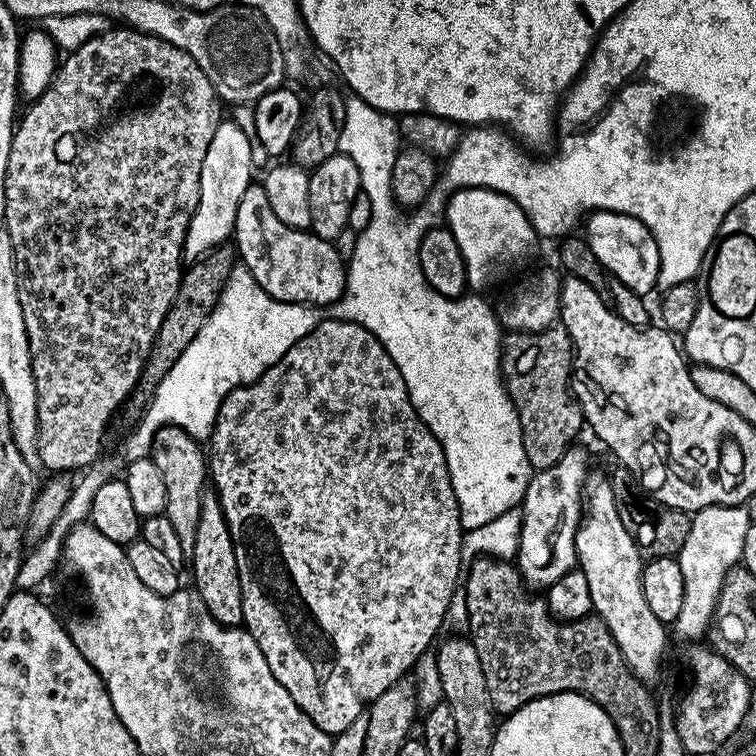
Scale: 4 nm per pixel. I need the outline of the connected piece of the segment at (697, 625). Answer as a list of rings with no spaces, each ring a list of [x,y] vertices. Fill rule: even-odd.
[[[719,504],[701,508],[691,517],[690,534],[678,553],[682,566],[684,597],[682,611],[678,613],[674,631],[688,642],[700,642],[707,628],[711,629],[716,614],[718,594],[722,582],[731,568],[737,567],[744,558],[744,543],[748,533],[747,507],[738,504]]]

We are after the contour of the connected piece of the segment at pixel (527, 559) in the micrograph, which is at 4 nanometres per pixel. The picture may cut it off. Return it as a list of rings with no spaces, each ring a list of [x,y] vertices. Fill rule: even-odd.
[[[569,447],[564,456],[554,462],[554,466],[539,469],[529,480],[522,501],[520,548],[514,563],[520,569],[525,585],[536,590],[551,588],[560,581],[562,574],[573,571],[578,564],[576,532],[581,524],[590,467],[587,454],[576,447]]]

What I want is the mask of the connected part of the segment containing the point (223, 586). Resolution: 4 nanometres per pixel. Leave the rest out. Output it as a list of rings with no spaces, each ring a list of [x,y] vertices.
[[[205,491],[202,498],[202,506],[198,514],[198,534],[194,538],[194,550],[190,553],[190,568],[192,564],[192,576],[196,579],[194,591],[200,595],[202,602],[210,610],[210,614],[220,624],[240,626],[244,623],[244,611],[242,610],[242,590],[240,589],[240,575],[236,569],[236,555],[232,545],[232,536],[228,532],[228,523],[224,517],[224,507],[220,505],[220,498],[215,491]]]

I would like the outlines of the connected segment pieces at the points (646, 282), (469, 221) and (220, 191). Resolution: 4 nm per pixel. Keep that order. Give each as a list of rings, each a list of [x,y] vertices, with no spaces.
[[[594,212],[587,217],[586,239],[594,258],[603,266],[612,280],[621,280],[630,290],[648,294],[656,288],[660,269],[660,251],[651,230],[638,218],[617,212]]]
[[[462,188],[447,197],[446,216],[447,212],[446,227],[454,234],[458,250],[462,250],[469,289],[492,288],[503,280],[511,281],[529,267],[538,237],[518,202],[494,190]]]
[[[221,119],[220,125],[214,130],[214,138],[210,138],[210,150],[206,150],[206,158],[202,162],[198,206],[190,218],[190,226],[184,239],[185,261],[202,259],[211,248],[225,243],[233,235],[238,202],[246,186],[253,183],[252,175],[254,169],[250,158],[250,141],[246,139],[246,134],[242,134],[235,120]]]

